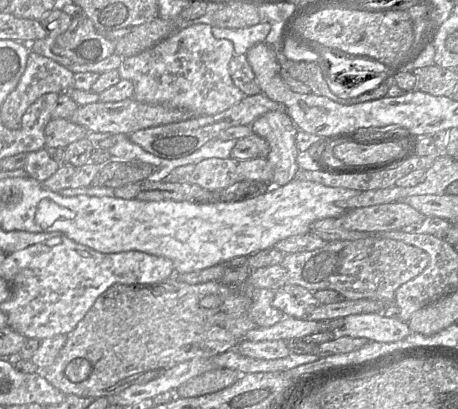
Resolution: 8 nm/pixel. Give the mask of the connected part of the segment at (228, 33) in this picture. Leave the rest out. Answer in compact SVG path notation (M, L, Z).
M260 22L256 25L239 28L212 27L212 33L217 39L226 39L232 42L235 55L245 55L250 47L265 42L271 29L269 22Z

